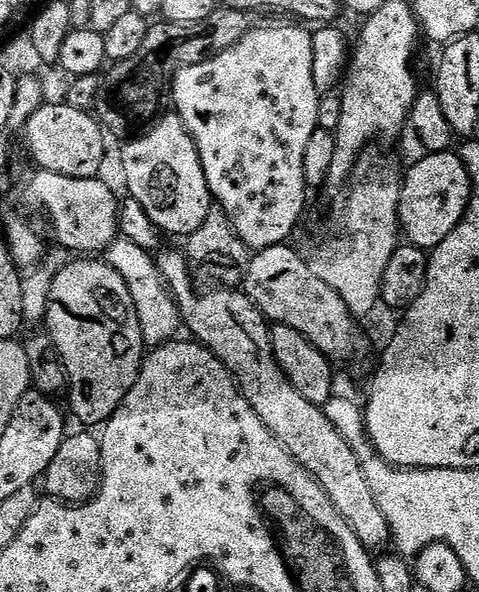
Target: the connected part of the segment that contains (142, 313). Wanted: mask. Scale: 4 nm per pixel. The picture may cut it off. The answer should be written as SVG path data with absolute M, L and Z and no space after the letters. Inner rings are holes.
M117 238L108 247L106 263L114 270L118 270L118 274L122 274L126 286L130 286L130 294L134 298L134 306L138 310L145 345L159 346L177 339L182 332L180 311L172 293L164 285L164 279L160 276L153 253L142 250L142 246L134 246L134 242Z

